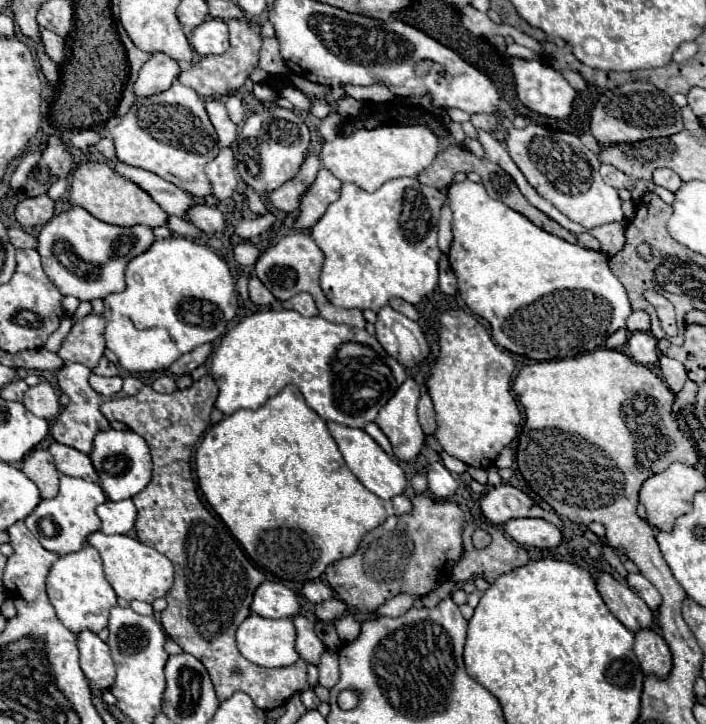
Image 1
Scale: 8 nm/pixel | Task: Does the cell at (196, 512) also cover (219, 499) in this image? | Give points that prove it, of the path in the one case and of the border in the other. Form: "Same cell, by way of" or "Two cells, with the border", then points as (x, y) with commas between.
Two cells, with the border (194, 451), (193, 472), (197, 490), (199, 490), (203, 502), (218, 517), (221, 517), (221, 520), (229, 527), (231, 534), (244, 548)

